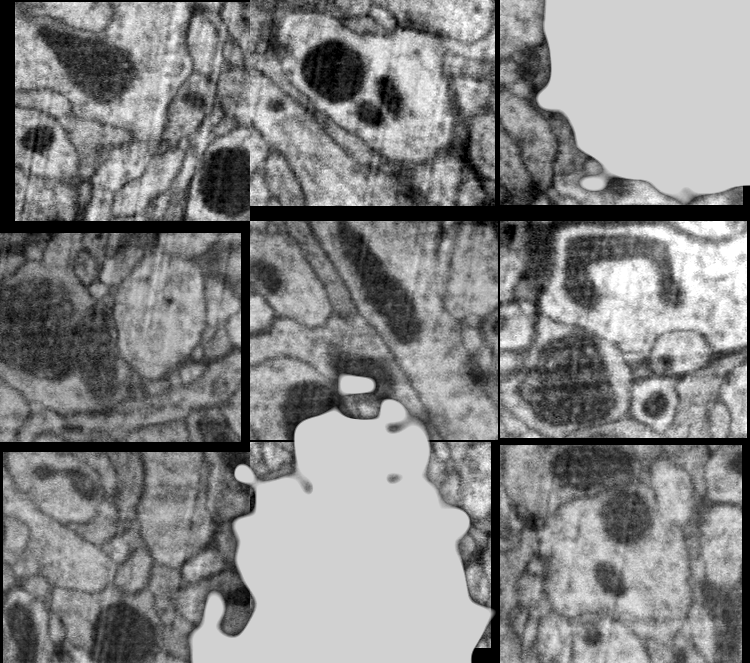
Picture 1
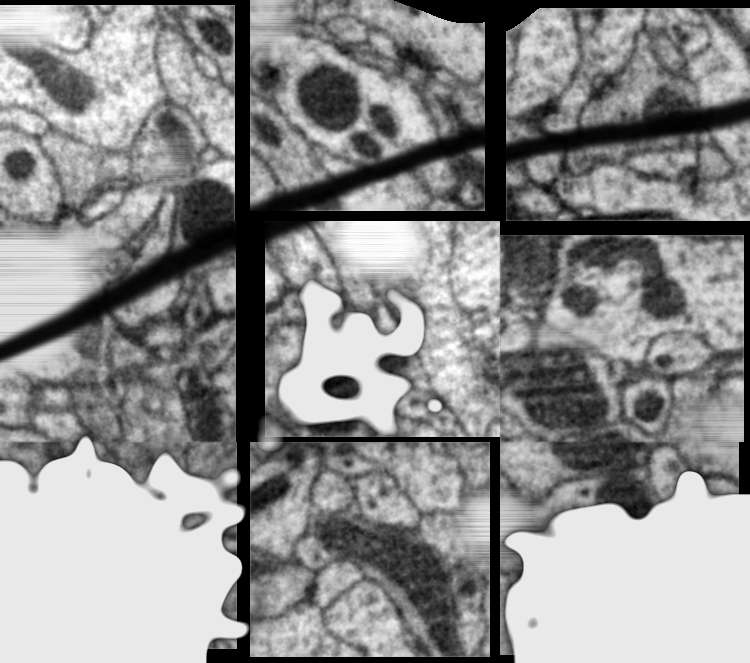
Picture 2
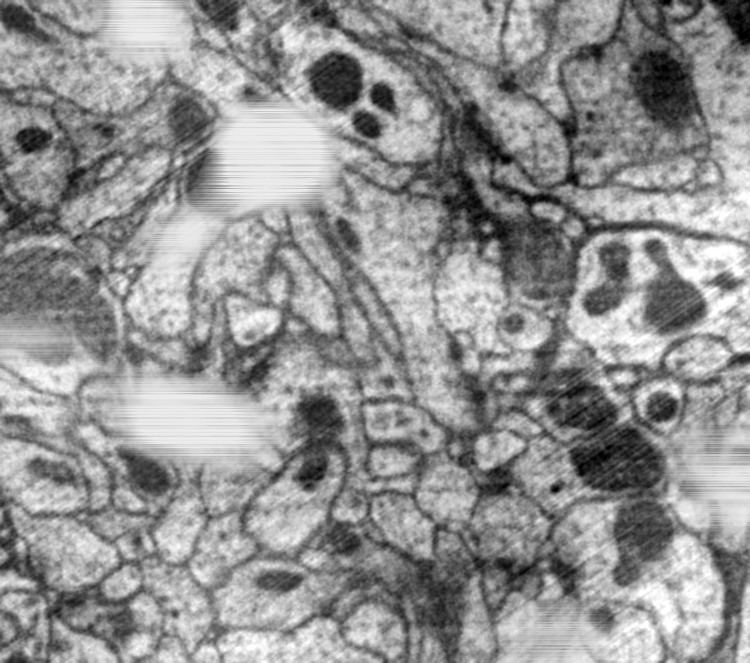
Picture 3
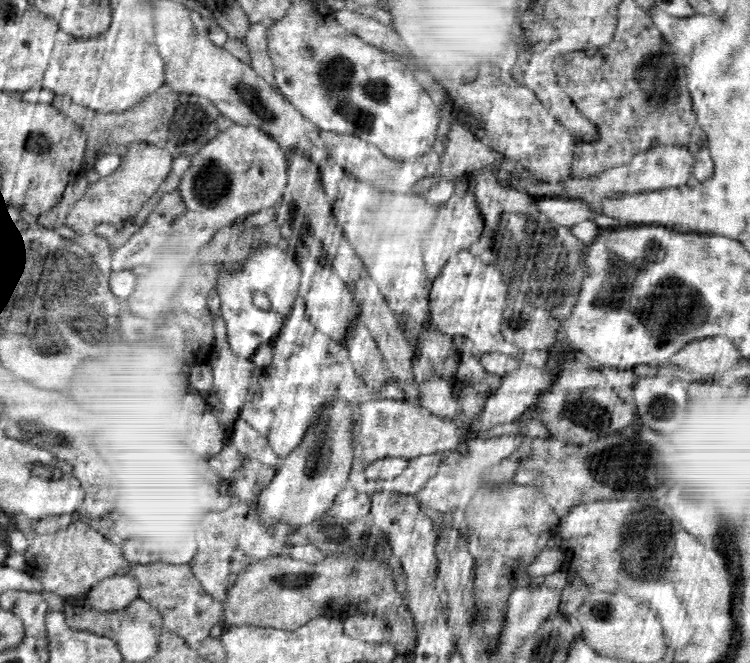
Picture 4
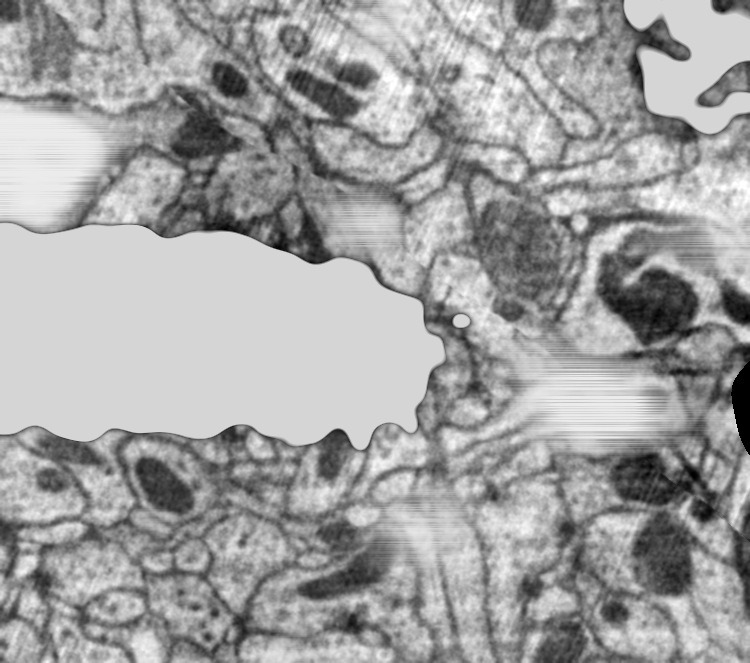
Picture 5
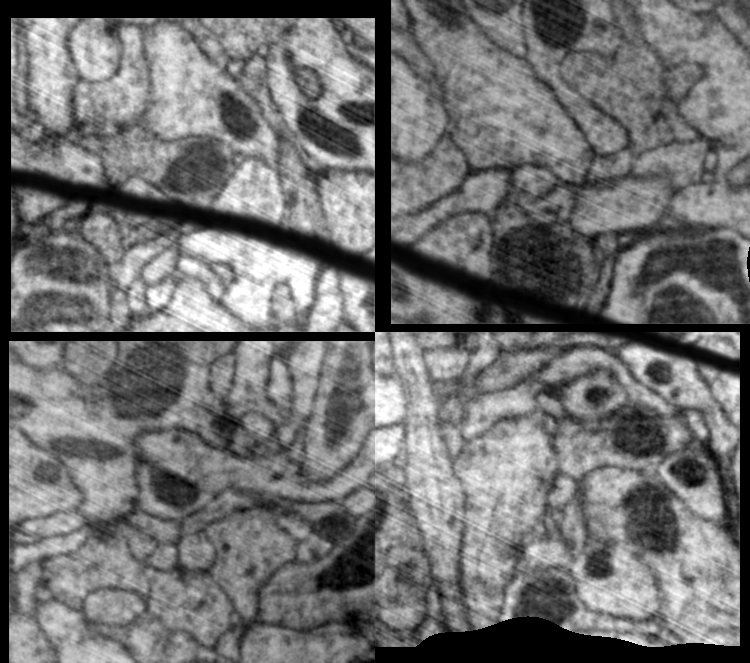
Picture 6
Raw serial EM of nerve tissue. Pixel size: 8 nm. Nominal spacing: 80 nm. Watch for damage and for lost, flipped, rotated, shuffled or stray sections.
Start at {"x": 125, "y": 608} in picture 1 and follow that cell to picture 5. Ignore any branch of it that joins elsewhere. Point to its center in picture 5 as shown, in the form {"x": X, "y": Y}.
{"x": 148, "y": 642}

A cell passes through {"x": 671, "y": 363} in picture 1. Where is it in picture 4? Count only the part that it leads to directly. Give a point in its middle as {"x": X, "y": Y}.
{"x": 707, "y": 357}

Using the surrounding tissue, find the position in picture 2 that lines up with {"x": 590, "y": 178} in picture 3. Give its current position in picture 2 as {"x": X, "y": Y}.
{"x": 587, "y": 162}

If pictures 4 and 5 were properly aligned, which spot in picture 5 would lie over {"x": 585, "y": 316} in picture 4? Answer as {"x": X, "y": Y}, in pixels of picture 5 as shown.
{"x": 574, "y": 307}

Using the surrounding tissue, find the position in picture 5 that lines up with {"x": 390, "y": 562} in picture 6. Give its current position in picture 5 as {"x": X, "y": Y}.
{"x": 409, "y": 597}

